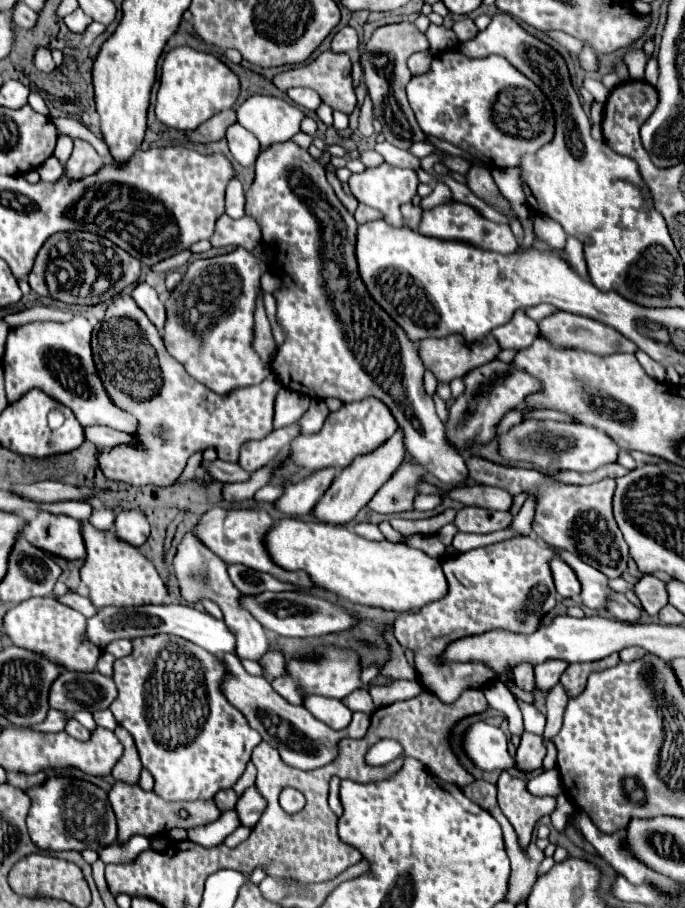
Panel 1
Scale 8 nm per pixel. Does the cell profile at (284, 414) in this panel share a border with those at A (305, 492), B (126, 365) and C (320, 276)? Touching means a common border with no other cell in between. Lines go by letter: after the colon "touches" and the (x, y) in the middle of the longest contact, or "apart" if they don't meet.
A: apart
B: touches (274, 407)
C: touches (297, 391)

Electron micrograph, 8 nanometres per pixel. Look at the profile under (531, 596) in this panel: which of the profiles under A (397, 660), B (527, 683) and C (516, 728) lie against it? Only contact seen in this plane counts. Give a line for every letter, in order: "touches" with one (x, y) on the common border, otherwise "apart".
A: touches (397, 641)
B: apart
C: touches (488, 683)

